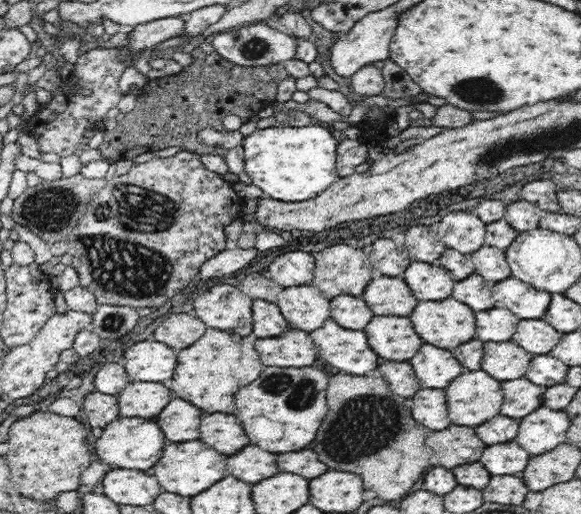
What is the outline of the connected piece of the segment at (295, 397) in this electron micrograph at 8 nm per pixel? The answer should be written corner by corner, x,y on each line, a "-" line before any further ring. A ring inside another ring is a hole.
265,367
261,379
243,387
235,397
237,417
251,443
271,453
305,449
315,439
317,429
327,415
327,379
327,373
315,367
-
265,377
273,377
275,383
265,385

